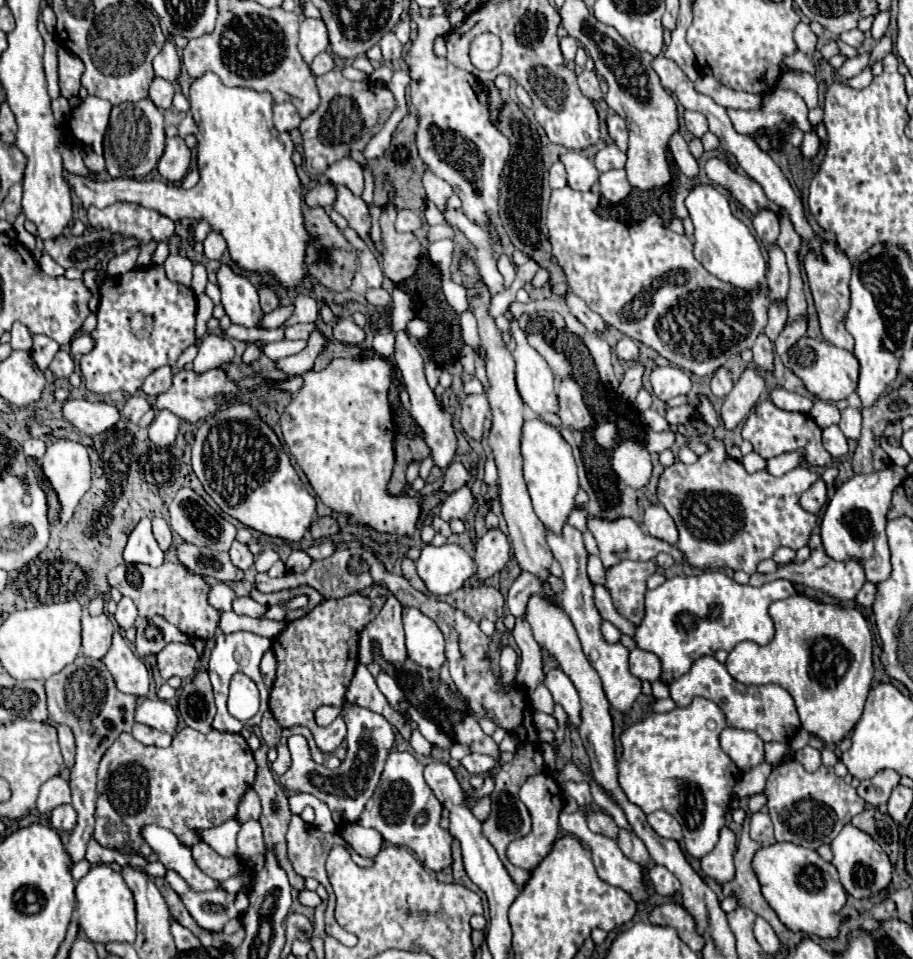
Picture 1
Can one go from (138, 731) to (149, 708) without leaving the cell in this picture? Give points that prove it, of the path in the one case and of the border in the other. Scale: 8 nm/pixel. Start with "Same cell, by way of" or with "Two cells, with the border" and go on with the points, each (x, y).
Two cells, with the border (135, 722), (143, 723), (148, 725), (148, 727), (152, 727), (152, 729), (173, 735)

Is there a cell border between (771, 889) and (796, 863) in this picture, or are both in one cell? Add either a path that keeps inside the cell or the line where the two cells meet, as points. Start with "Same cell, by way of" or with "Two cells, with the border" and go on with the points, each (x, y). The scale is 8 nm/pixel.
Same cell, by way of (778, 872)

